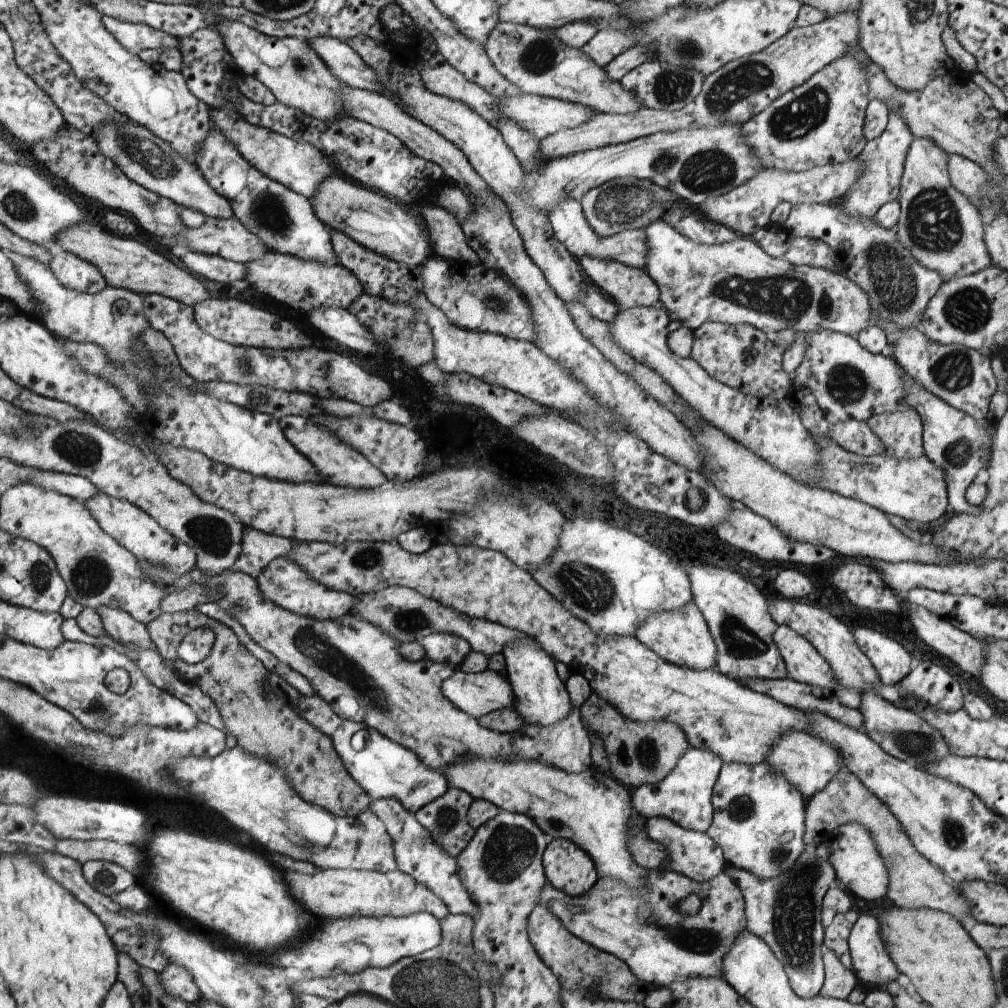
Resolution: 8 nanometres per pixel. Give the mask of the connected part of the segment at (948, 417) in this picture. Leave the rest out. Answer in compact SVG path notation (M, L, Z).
M906 375L906 404L914 409L921 418L923 425L923 449L924 456L940 468L940 474L944 476L950 503L950 512L954 514L980 514L982 510L977 506L970 506L966 500L966 488L972 484L976 474L987 468L989 465L988 454L991 444L990 431L994 425L987 418L974 420L972 416L964 414L961 410L956 410L948 406L944 400L928 392L924 386L920 386L914 378Z

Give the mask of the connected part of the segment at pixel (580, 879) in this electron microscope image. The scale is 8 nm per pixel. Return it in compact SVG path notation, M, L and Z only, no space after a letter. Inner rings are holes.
M565 838L550 840L543 852L547 882L570 896L590 893L599 880L592 857Z

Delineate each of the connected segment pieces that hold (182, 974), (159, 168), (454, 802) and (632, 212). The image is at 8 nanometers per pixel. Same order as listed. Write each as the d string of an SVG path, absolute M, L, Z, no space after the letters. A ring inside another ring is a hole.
M169 963L162 972L158 973L158 976L168 996L174 996L189 1003L194 1003L202 997L200 989L192 980L192 975L178 965Z
M116 112L114 122L100 126L94 137L100 152L115 161L132 181L136 181L136 184L143 185L144 188L169 198L176 204L200 212L207 218L229 219L235 216L231 202L212 188L199 167L188 162L178 152L174 152L168 141L156 136L150 129Z
M450 785L444 796L414 813L432 840L452 858L458 857L474 836L475 829L467 816L472 801L468 792Z
M634 176L624 178L612 178L596 188L590 188L580 198L582 214L592 228L600 237L612 236L619 232L628 230L640 230L648 226L654 220L662 219L666 212L666 202L674 202L676 197L672 190L658 186L652 180L638 180Z

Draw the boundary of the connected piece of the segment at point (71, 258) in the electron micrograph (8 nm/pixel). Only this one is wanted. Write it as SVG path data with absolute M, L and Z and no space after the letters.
M58 244L52 249L52 262L49 267L60 280L60 284L76 292L96 294L108 285L106 277L95 264L66 252Z

